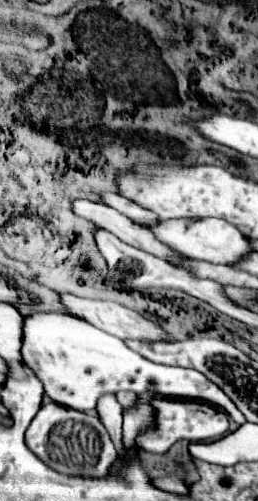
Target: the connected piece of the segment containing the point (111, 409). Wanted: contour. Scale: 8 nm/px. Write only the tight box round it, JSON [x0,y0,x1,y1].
[97,394,123,452]

